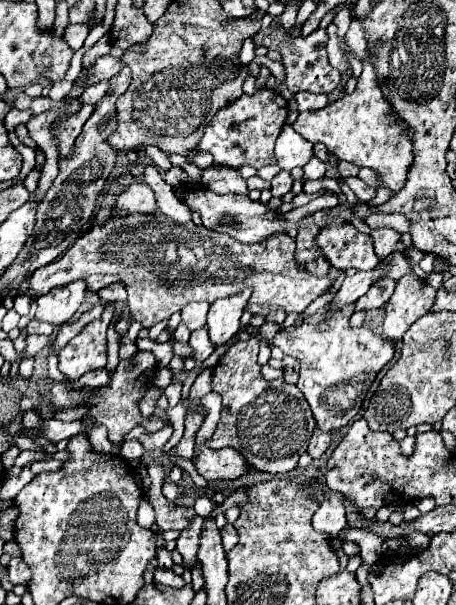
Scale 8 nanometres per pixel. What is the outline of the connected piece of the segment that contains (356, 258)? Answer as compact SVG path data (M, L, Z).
M325 216L327 226L315 238L315 246L323 252L327 262L337 270L373 270L379 256L373 252L373 238L357 232L339 216Z

